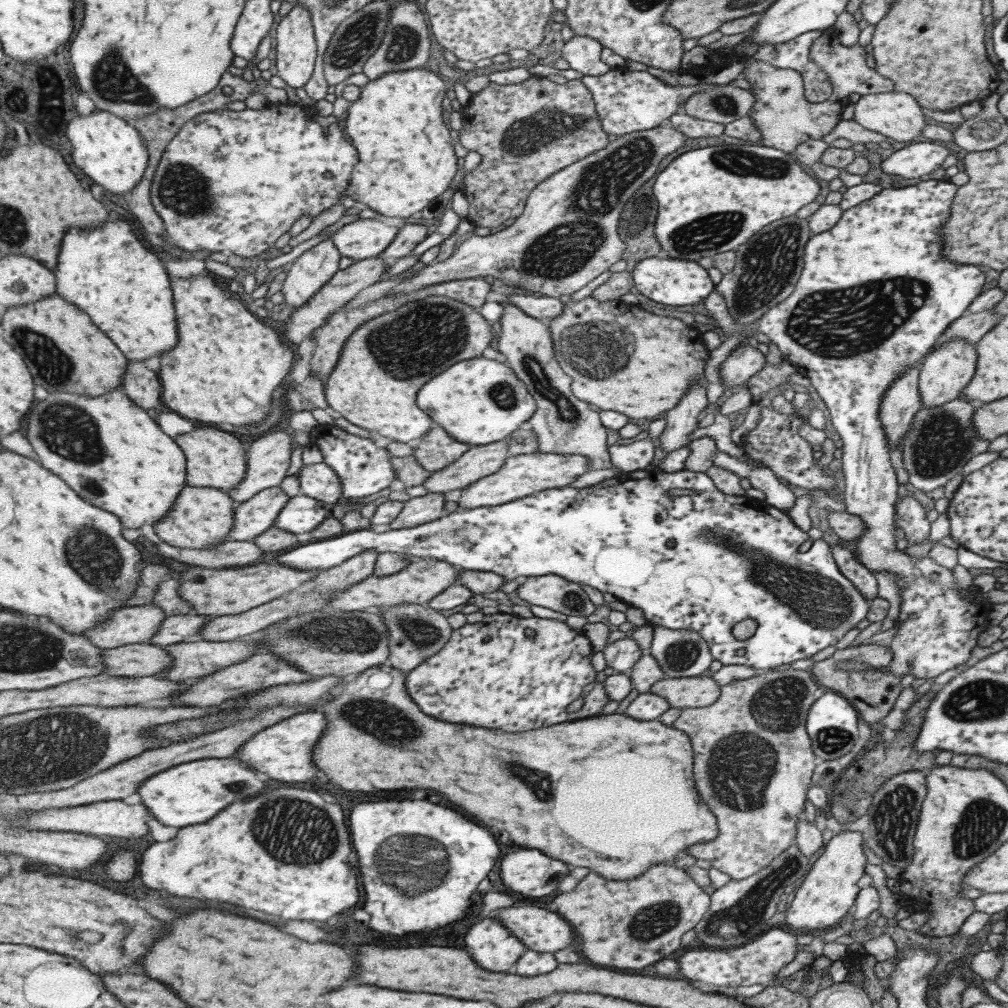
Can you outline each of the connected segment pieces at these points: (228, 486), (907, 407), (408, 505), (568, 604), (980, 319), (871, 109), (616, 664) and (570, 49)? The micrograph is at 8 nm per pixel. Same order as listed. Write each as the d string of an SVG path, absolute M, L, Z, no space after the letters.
M199 424L194 426L191 432L180 434L177 438L177 446L181 446L181 450L185 450L185 458L189 458L187 464L187 484L189 486L207 486L222 491L231 490L244 478L246 471L245 451L242 449L239 440L231 435L231 433L221 431L221 427Z
M918 366L901 373L886 389L878 408L878 419L884 432L888 448L895 450L910 429L914 414L920 409L918 393Z
M427 492L425 496L410 498L404 502L403 508L394 520L387 525L393 530L431 522L443 515L443 501L443 493Z
M557 575L527 577L516 588L518 597L533 606L543 606L565 616L587 617L594 610L581 585L566 581Z
M992 309L983 312L965 313L948 324L948 327L932 344L931 350L939 342L947 342L954 338L964 340L964 342L976 343L983 334L997 324L997 320L999 320L999 316Z
M893 91L860 96L854 103L852 120L865 130L882 134L897 142L912 142L928 122L922 108L910 94Z
M629 635L607 643L602 650L607 668L615 673L627 673L643 653Z
M573 35L565 41L561 49L561 58L568 62L568 68L585 76L601 76L608 66L600 59L602 46L588 36Z

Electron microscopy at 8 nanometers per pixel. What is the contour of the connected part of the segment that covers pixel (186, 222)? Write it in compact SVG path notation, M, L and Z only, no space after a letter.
M289 102L270 103L260 110L249 109L233 111L229 109L217 109L211 112L198 114L184 122L183 128L179 130L175 137L168 142L164 149L163 156L156 166L155 176L152 177L151 195L153 206L156 207L157 214L161 214L164 220L165 231L169 230L169 238L173 244L186 252L207 250L207 252L220 252L234 254L243 258L252 259L260 253L274 246L274 242L289 231L291 225L304 214L314 218L326 208L331 208L339 203L339 198L344 195L344 190L352 186L352 175L358 167L358 154L353 145L343 137L343 132L336 123L331 123L323 130L321 126L313 120L316 109L309 106L295 105Z

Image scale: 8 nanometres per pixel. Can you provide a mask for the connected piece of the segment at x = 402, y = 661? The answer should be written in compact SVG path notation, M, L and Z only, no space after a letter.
M400 602L393 606L378 606L373 609L373 613L377 613L387 627L387 662L389 662L389 666L400 670L403 674L413 670L413 667L419 666L426 658L435 654L447 642L452 631L446 617L426 604Z

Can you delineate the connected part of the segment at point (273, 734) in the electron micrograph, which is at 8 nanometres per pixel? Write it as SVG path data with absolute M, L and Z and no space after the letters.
M320 710L291 715L281 722L275 722L273 726L265 727L261 733L253 735L236 750L237 754L233 758L237 762L243 762L245 766L249 766L251 770L263 774L264 777L267 776L267 779L273 784L277 784L277 780L281 780L281 782L305 782L317 774L317 768L311 764L311 750L313 750L319 735L325 731L325 722L325 714Z

